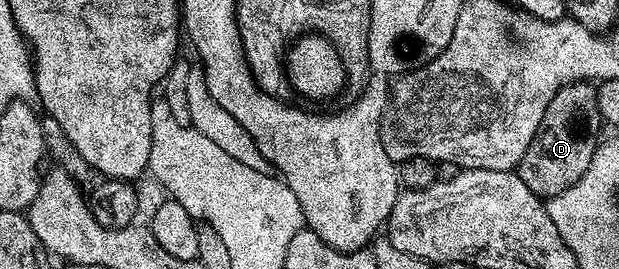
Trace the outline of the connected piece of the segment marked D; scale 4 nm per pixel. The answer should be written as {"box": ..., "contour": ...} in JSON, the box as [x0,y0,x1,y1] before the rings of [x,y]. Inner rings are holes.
{"box":[518,82,602,198],"contour":[[[575,82],[572,84],[563,84],[556,91],[554,98],[550,98],[550,106],[546,106],[546,114],[542,122],[536,127],[534,138],[526,150],[526,154],[520,160],[518,165],[518,175],[526,186],[535,196],[547,198],[557,196],[563,192],[569,191],[586,174],[586,170],[592,161],[592,155],[596,153],[598,137],[595,132],[602,127],[600,121],[600,111],[596,105],[596,88],[588,82]]]}

